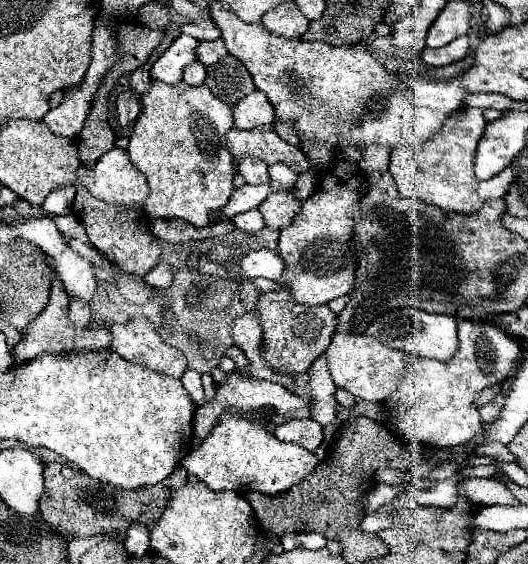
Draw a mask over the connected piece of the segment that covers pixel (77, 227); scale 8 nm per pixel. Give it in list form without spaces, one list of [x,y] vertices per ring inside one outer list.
[[[58,215],[58,217],[54,217],[54,223],[62,231],[64,237],[76,237],[76,239],[90,245],[90,241],[86,237],[86,231],[84,231],[84,225],[74,215]]]

